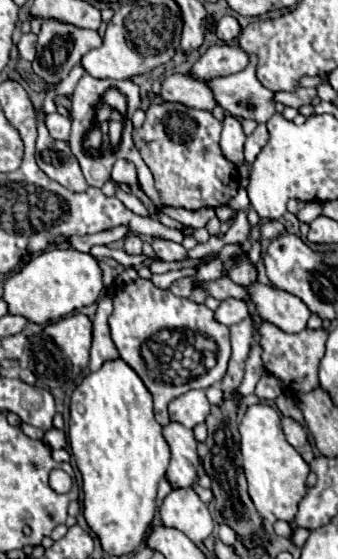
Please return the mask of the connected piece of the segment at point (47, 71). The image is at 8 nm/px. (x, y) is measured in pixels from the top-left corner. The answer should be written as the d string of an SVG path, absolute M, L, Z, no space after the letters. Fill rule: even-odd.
M46 19L40 31L40 41L36 45L38 59L32 61L34 73L48 85L58 85L60 79L64 79L74 65L82 59L82 55L88 53L88 49L96 49L102 45L102 37L94 29L82 29L58 19Z

